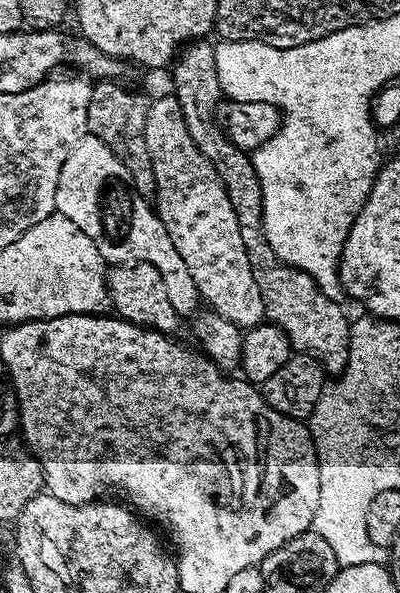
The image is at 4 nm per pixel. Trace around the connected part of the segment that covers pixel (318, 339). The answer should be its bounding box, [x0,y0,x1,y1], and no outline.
[172,37,350,377]

